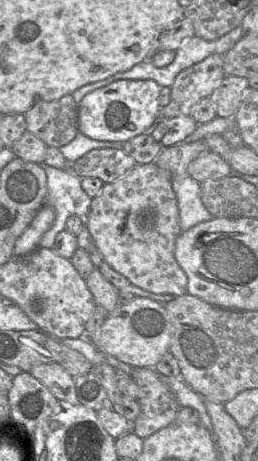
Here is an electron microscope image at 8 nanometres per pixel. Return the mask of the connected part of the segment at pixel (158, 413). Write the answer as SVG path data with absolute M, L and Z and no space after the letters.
M154 367L132 368L130 376L139 388L140 413L132 422L132 432L142 439L171 425L181 408L169 386Z

